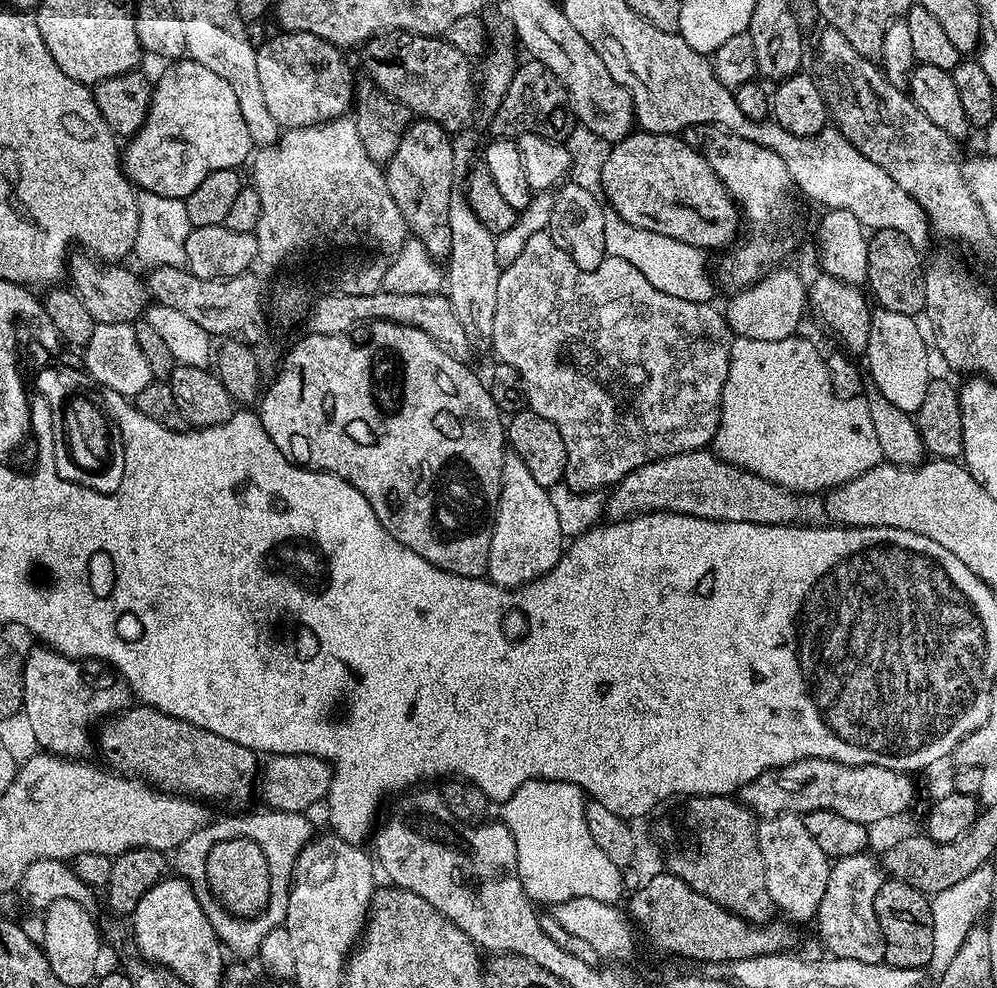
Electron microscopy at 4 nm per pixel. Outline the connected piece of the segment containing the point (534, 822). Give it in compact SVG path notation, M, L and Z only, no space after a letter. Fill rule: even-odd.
M531 780L508 800L503 801L499 819L514 834L514 850L518 852L518 874L522 878L522 886L541 905L555 906L570 898L598 898L598 902L616 904L619 896L625 895L621 869L606 858L606 850L594 842L594 834L590 834L590 826L586 822L586 793L570 782L561 780Z

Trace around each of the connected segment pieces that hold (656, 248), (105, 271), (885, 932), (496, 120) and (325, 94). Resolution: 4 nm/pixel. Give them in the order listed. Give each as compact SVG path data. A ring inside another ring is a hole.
M611 210L605 211L606 218L606 250L608 256L622 258L622 262L630 262L650 286L670 294L674 298L686 298L686 302L707 304L713 298L714 280L710 275L710 264L705 249L695 248L686 242L678 242L678 238L666 238L666 234L654 234L654 230L642 230L638 226L630 226L623 218Z
M91 254L71 255L66 262L66 272L72 276L71 287L79 296L82 306L90 310L97 324L132 324L145 315L150 304L150 295L143 279L136 277L124 266L109 266Z
M893 878L885 879L884 884L874 894L874 914L878 918L878 926L884 939L883 963L899 968L927 969L932 962L934 940L932 938L932 905L929 897L914 886Z
M525 59L517 67L508 93L502 98L498 110L491 113L492 133L496 138L515 138L524 132L550 130L555 139L564 142L574 125L574 113L568 102L568 92L558 82L558 78L542 62ZM552 128L552 129L548 129Z
M281 31L279 35L256 49L258 86L274 122L287 130L325 124L345 115L354 104L354 75L344 61L345 53L314 34Z

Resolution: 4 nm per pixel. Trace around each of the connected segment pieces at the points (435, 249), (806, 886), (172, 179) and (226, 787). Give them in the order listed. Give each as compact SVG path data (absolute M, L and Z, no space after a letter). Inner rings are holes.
M423 118L413 119L398 142L398 150L386 165L388 189L404 212L409 233L426 248L431 256L446 258L450 254L448 211L456 180L456 149L453 137L440 124Z
M783 812L777 816L763 817L757 823L758 846L762 850L762 862L766 866L766 890L770 890L770 898L777 909L780 908L789 921L811 921L816 915L818 906L822 902L822 894L826 894L826 882L830 878L832 864L830 857L822 854L818 842L810 838L810 834L804 825L804 816L794 812Z
M181 58L155 81L152 90L152 105L143 126L136 135L127 141L122 152L124 175L132 181L139 191L162 194L166 198L183 200L203 182L214 170L227 168L239 169L240 163L253 155L254 145L250 138L250 130L246 130L246 122L242 118L242 110L238 107L238 97L230 90L230 82L226 78L218 78L214 70L206 70L198 61Z
M142 703L129 706L123 712L117 712L115 716L99 725L98 752L99 748L104 755L103 763L109 769L139 778L165 792L195 798L201 802L244 800L254 792L254 781L258 776L258 756L251 748L238 746L238 742L230 742L230 738L222 738L210 730L202 730L202 726L194 726L190 722L179 720Z

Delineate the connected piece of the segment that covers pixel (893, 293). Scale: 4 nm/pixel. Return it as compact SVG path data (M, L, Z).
M875 229L868 236L868 279L876 304L888 312L897 312L916 318L924 311L925 265L920 265L921 253L898 230Z

